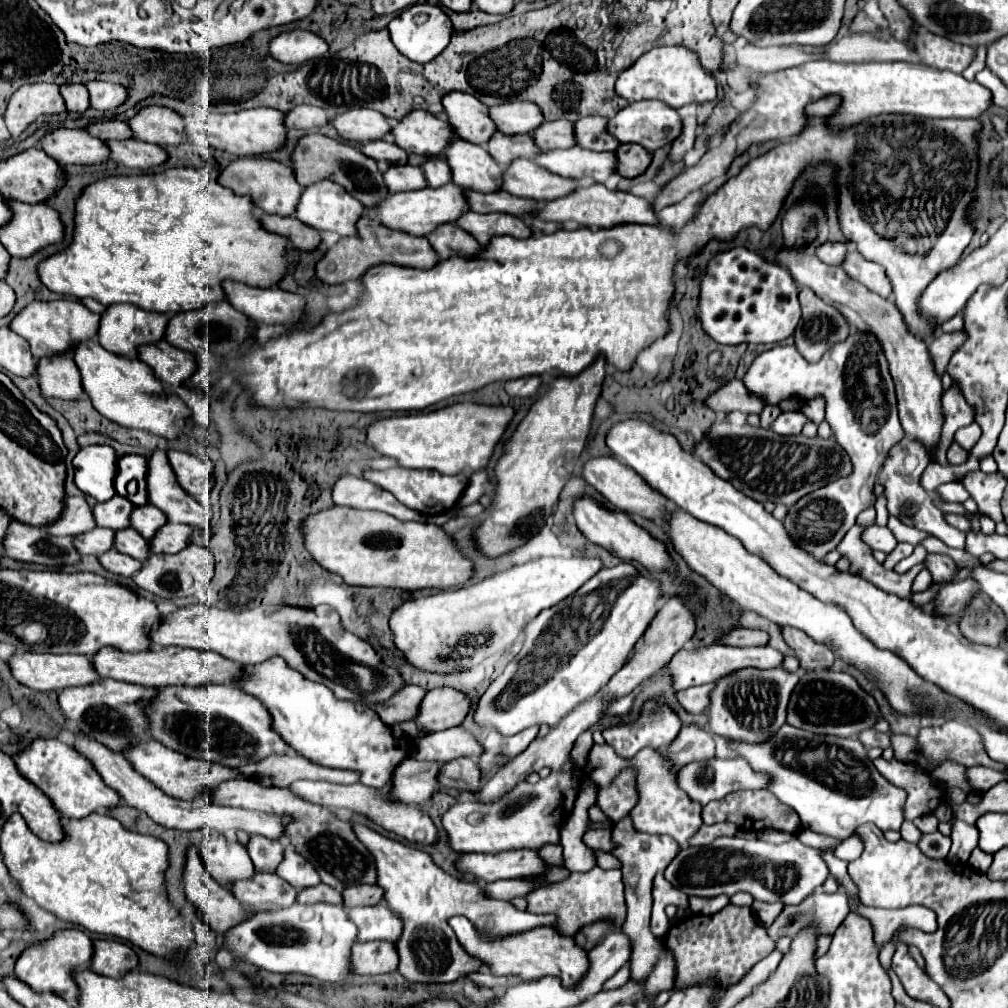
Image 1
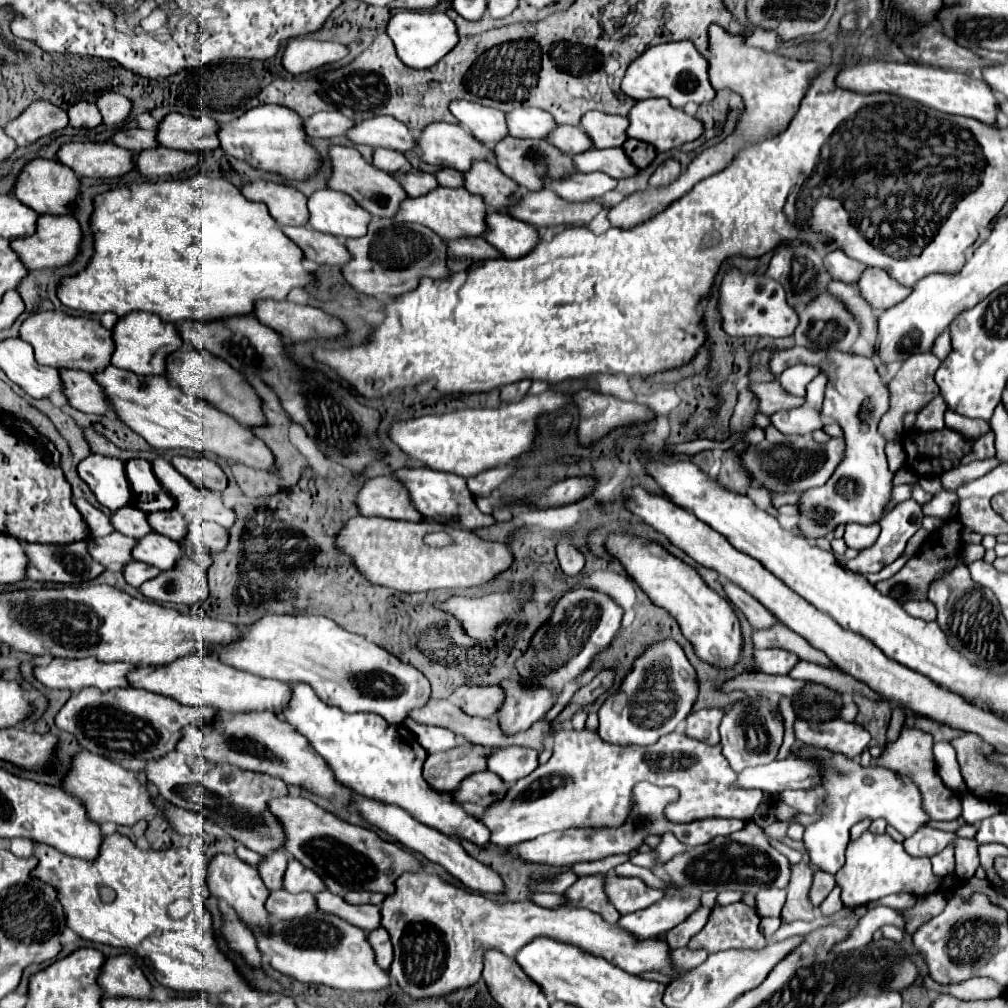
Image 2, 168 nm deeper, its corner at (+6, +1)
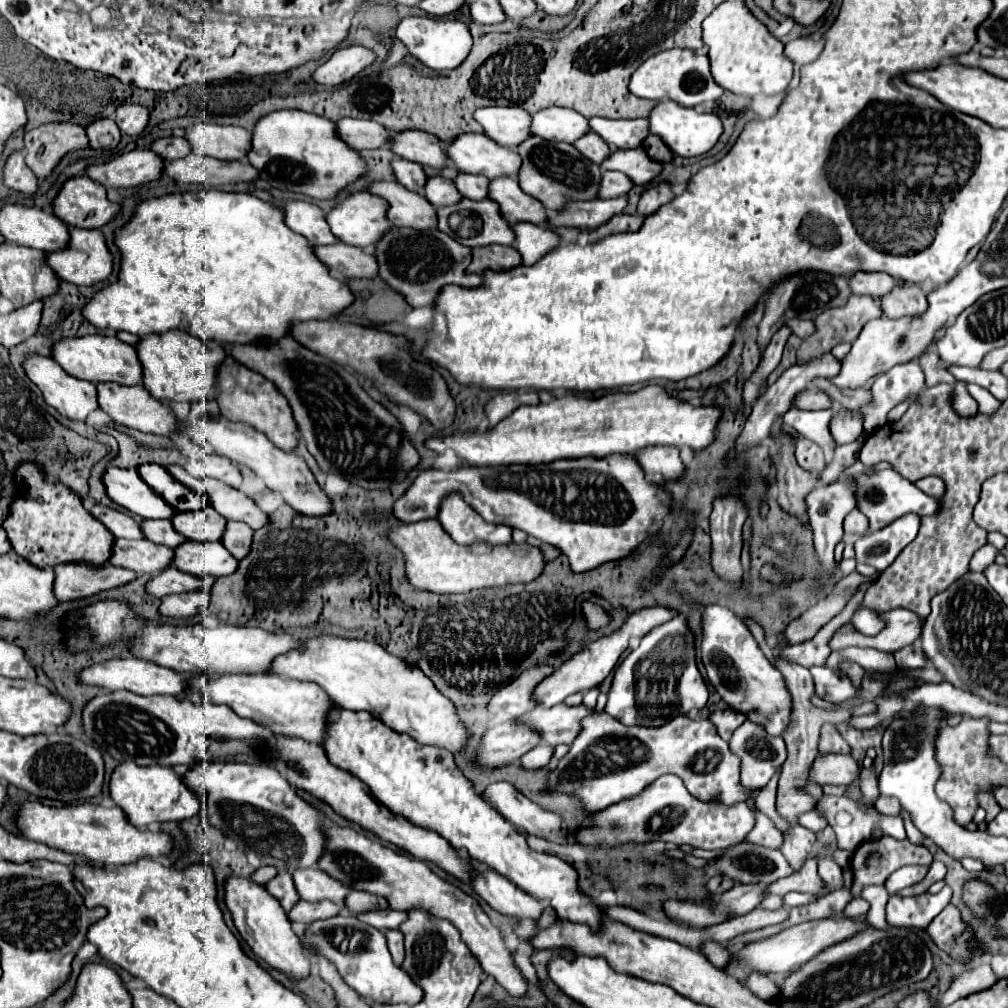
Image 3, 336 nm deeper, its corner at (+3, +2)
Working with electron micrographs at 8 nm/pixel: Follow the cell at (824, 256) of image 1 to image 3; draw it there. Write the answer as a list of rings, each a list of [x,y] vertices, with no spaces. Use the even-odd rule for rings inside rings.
[[[860,272],[854,278],[850,278],[850,288],[854,294],[868,294],[872,298],[882,298],[884,294],[892,292],[900,284],[902,280],[892,278],[890,274],[882,274],[882,272],[876,272],[876,274]]]

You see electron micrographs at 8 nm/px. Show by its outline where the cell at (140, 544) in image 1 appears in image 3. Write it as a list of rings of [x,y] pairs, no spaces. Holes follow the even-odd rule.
[[[184,542],[176,548],[172,566],[194,576],[228,576],[238,568],[238,560],[220,542]]]

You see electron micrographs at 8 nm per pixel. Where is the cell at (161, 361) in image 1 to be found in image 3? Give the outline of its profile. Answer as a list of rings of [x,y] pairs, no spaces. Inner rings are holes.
[[[228,356],[224,360],[224,366],[218,372],[218,388],[220,388],[220,394],[216,402],[220,404],[224,418],[232,422],[238,422],[238,420],[248,422],[252,428],[266,434],[266,438],[284,452],[292,452],[298,446],[298,438],[296,438],[298,428],[292,418],[292,408],[268,378],[264,378],[262,374],[256,374],[254,370],[242,366],[232,356]]]

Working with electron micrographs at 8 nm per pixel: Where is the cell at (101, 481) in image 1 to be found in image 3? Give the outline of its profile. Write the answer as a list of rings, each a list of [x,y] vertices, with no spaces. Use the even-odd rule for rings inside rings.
[[[110,466],[104,474],[104,484],[108,496],[132,514],[148,520],[170,520],[176,514],[176,510],[140,478],[138,470]]]

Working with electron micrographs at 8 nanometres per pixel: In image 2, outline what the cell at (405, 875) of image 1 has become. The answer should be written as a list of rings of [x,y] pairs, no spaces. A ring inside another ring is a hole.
[[[421,867],[419,871],[405,871],[395,879],[395,891],[387,895],[381,905],[381,925],[389,931],[395,949],[389,977],[395,979],[405,993],[417,999],[445,995],[453,989],[477,983],[483,971],[483,957],[489,949],[497,949],[503,955],[513,957],[537,935],[577,945],[631,975],[641,975],[645,971],[673,975],[669,945],[665,941],[635,941],[627,931],[605,923],[589,909],[545,909],[529,901],[495,901],[481,893],[469,893],[443,881],[427,867]]]

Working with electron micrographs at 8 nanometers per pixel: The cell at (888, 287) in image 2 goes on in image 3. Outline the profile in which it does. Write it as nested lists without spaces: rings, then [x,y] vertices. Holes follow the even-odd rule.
[[[904,284],[900,290],[892,290],[882,300],[882,310],[888,318],[902,318],[902,316],[922,316],[928,310],[928,300],[924,290],[918,284]]]

